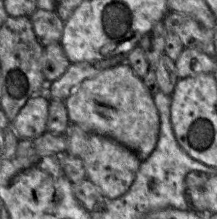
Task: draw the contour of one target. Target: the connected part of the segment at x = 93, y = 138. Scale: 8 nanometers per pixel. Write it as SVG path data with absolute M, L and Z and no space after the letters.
M88 133L85 151L80 158L84 163L86 179L107 199L119 198L129 190L142 163L138 155L126 146L96 133Z

